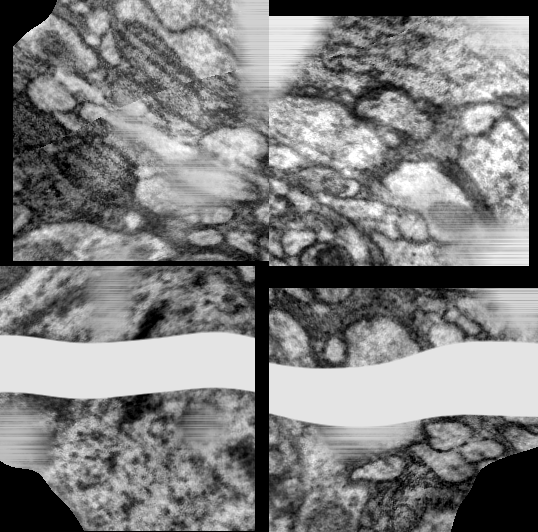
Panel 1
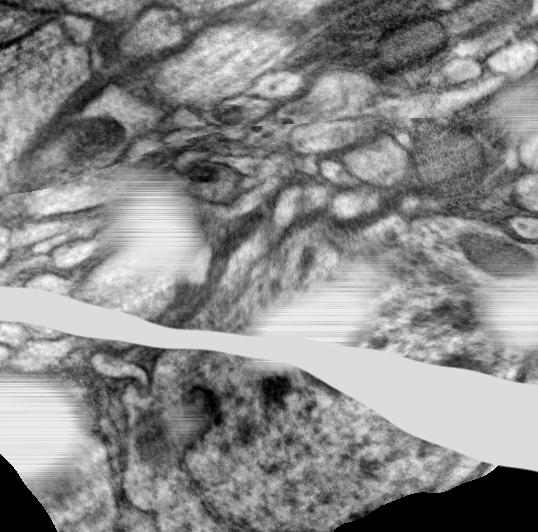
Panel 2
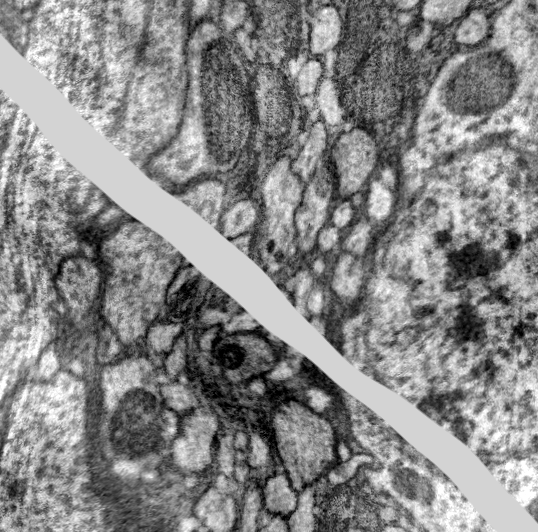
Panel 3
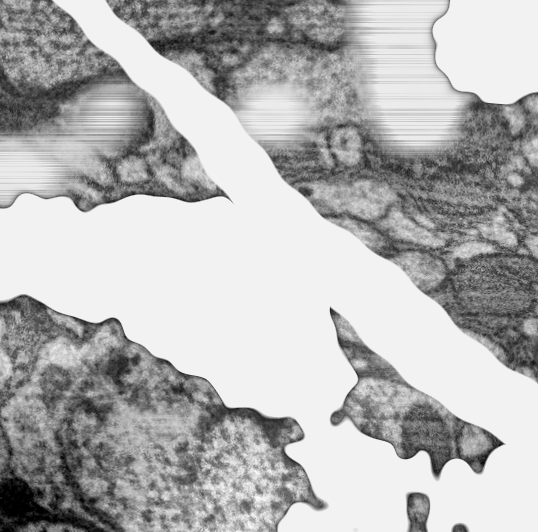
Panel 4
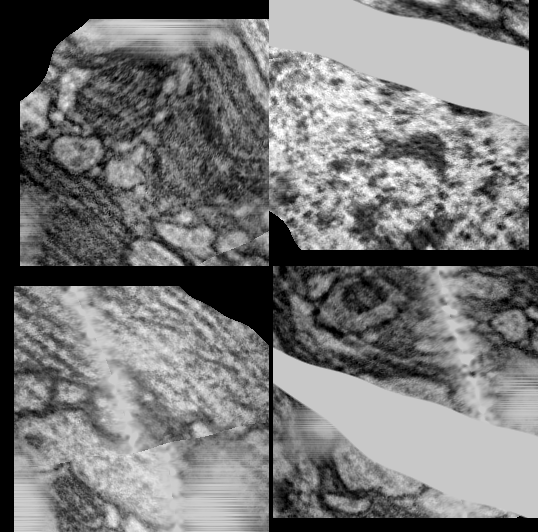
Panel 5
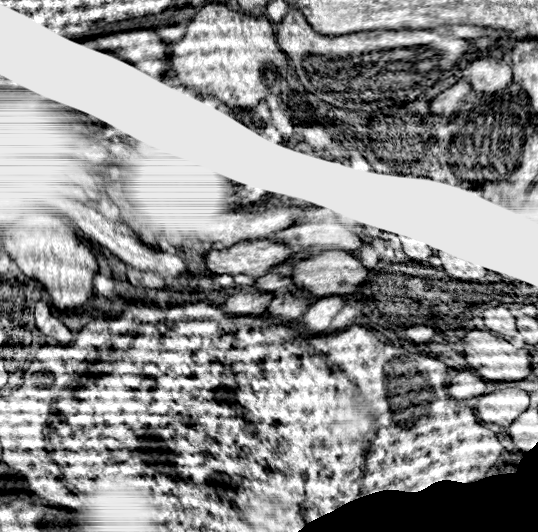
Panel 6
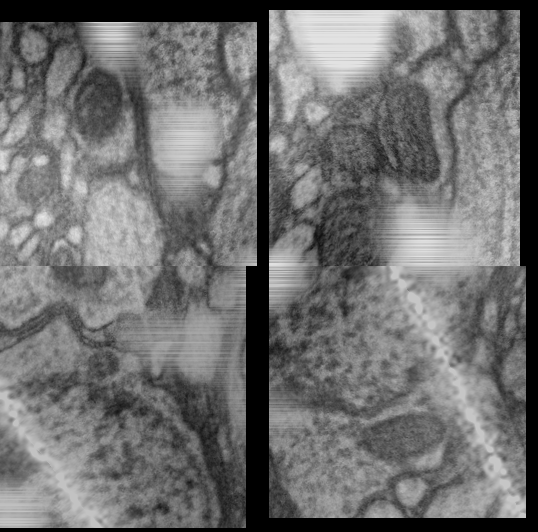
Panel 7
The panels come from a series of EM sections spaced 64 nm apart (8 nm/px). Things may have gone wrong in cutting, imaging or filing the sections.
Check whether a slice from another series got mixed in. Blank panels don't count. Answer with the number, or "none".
none

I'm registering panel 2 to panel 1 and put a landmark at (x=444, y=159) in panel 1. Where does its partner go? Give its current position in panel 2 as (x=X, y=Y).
(x=103, y=78)

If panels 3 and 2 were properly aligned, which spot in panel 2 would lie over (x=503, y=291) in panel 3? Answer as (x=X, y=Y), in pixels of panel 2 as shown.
(x=315, y=408)

